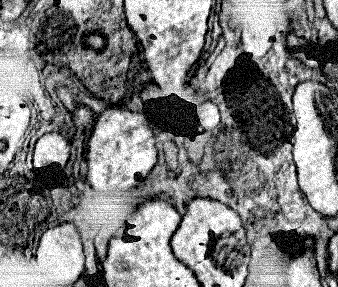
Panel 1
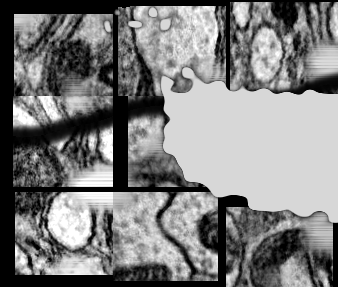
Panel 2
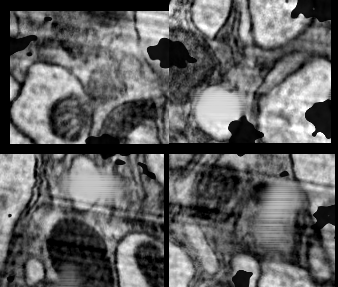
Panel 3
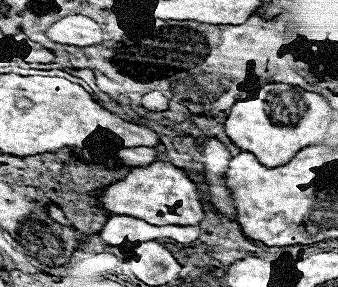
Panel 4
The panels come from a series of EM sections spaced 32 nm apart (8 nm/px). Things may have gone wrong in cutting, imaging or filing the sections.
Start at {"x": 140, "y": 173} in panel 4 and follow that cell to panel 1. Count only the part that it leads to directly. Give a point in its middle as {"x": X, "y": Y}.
{"x": 122, "y": 151}

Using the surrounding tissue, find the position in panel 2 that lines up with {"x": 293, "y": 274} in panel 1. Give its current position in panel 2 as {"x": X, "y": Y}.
{"x": 285, "y": 272}

